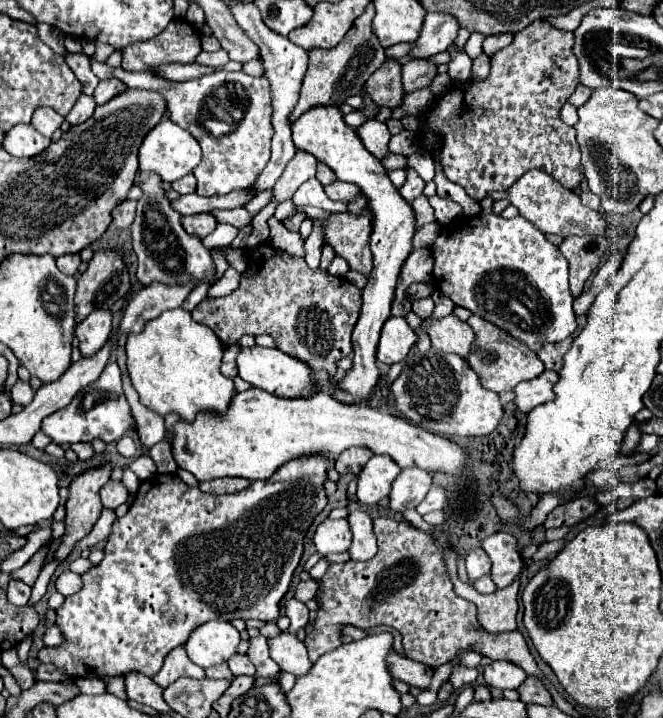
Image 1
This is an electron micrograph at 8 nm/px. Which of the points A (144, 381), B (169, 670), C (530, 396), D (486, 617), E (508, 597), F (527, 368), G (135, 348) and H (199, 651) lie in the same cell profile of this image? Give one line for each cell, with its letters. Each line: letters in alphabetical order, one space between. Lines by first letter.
A G
B
C
D E
F
H

